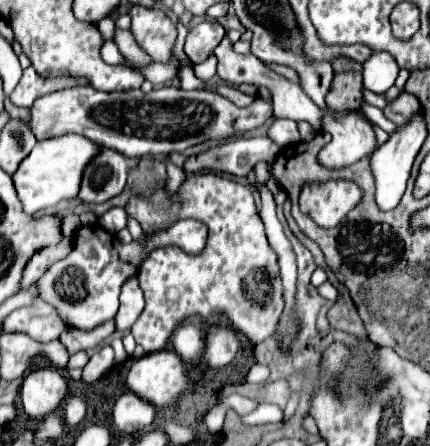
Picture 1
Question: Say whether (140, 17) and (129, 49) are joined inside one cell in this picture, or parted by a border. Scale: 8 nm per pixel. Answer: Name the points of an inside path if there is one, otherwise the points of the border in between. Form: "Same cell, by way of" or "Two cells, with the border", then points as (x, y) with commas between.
Two cells, with the border (130, 30), (132, 32), (132, 35), (134, 36), (135, 42), (151, 57), (152, 63)

